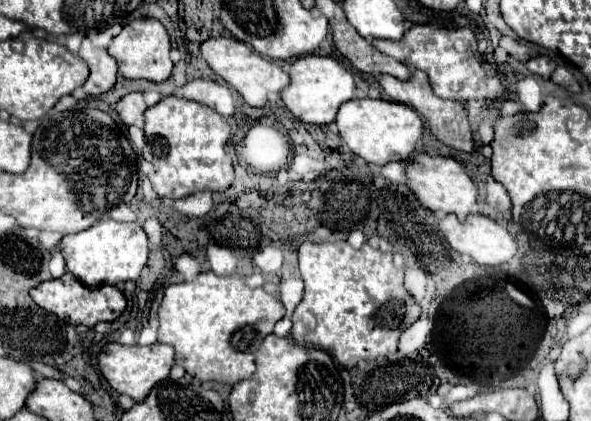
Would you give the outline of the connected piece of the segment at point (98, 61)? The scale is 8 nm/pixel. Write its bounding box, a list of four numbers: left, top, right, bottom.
[78,37,118,95]

